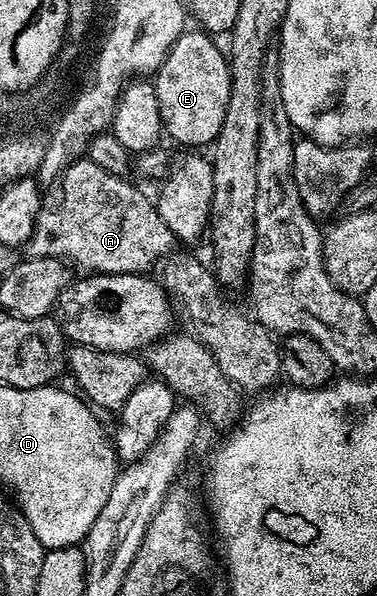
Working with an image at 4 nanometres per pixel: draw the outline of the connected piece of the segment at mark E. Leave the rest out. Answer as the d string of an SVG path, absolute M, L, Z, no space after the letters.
M187 31L181 33L174 46L168 51L164 63L153 74L154 90L160 103L160 119L167 138L179 141L182 145L209 146L218 138L220 127L224 123L224 111L228 107L230 98L230 67L228 57L213 45L211 38L205 32Z

